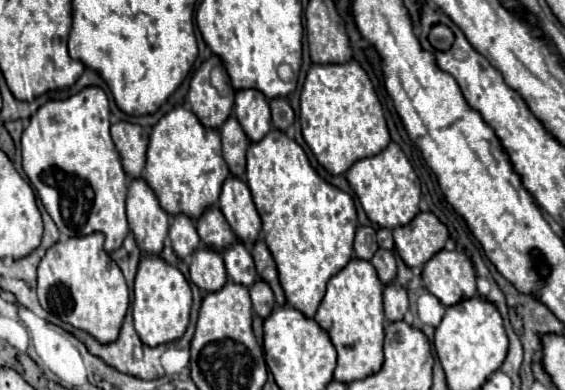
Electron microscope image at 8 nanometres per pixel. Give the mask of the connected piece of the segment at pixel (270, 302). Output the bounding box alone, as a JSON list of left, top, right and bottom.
[251,279,275,317]

